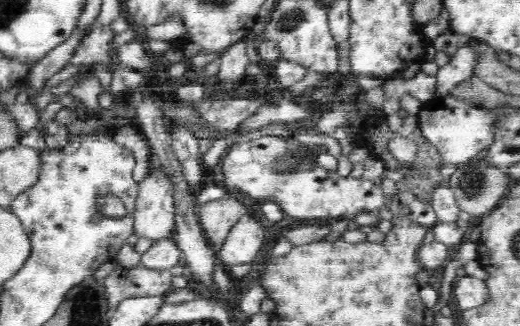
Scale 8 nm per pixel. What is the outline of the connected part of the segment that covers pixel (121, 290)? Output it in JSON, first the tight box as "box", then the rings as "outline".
{"box":[104,262,172,308],"outline":[[[137,262],[137,264],[131,264],[131,266],[121,266],[121,264],[115,264],[110,274],[107,274],[104,278],[105,287],[107,287],[107,299],[109,299],[109,305],[113,308],[117,308],[120,300],[127,297],[134,296],[163,296],[169,290],[172,290],[170,269],[157,269],[147,268],[143,263]]]}

